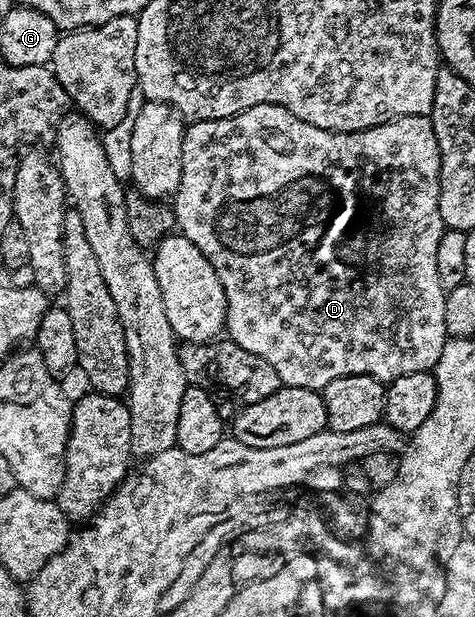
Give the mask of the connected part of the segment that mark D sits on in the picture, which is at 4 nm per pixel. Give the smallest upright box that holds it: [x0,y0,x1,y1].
[171,102,447,392]

